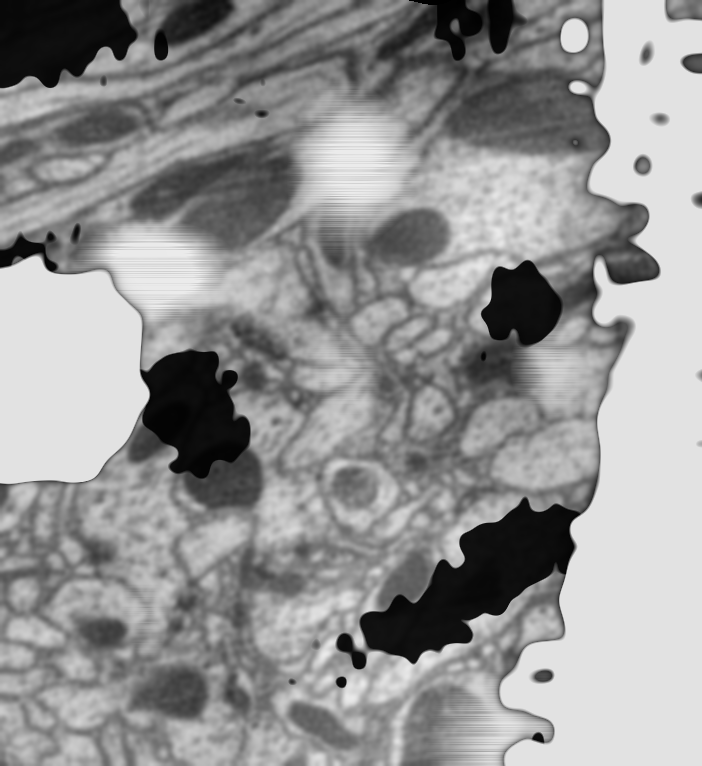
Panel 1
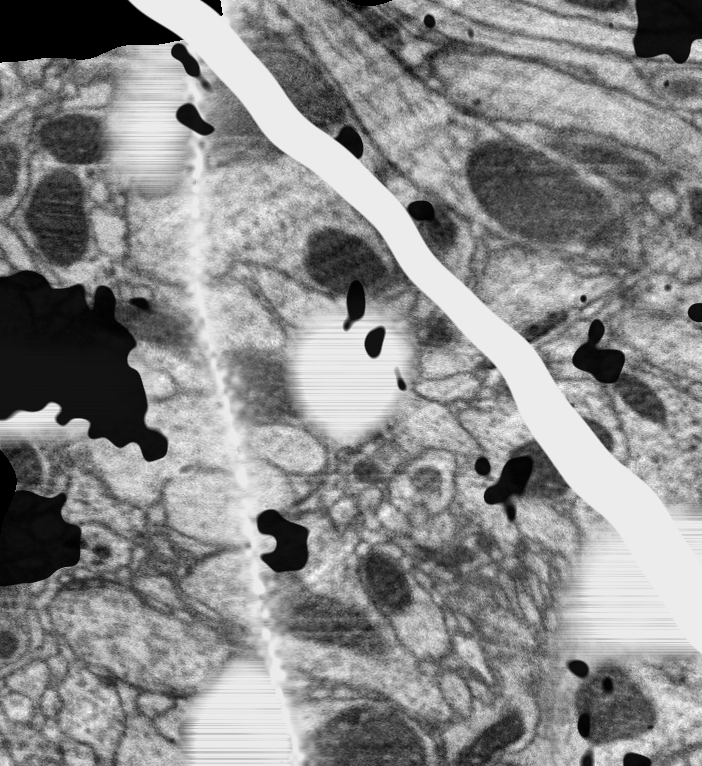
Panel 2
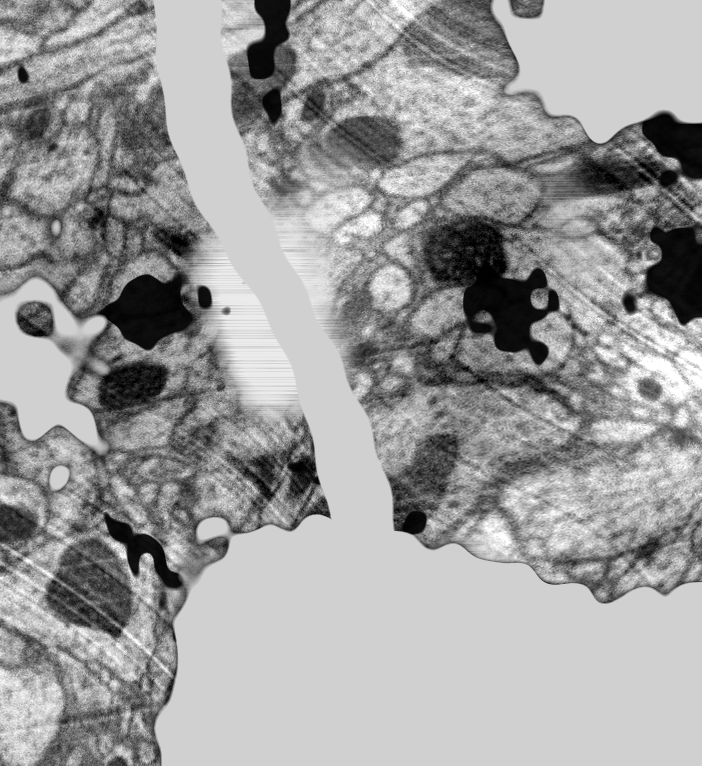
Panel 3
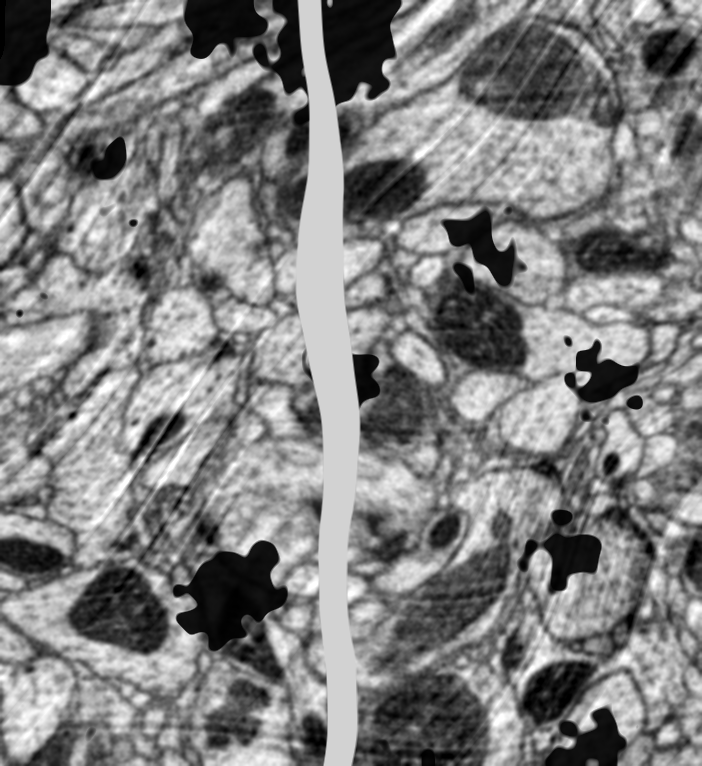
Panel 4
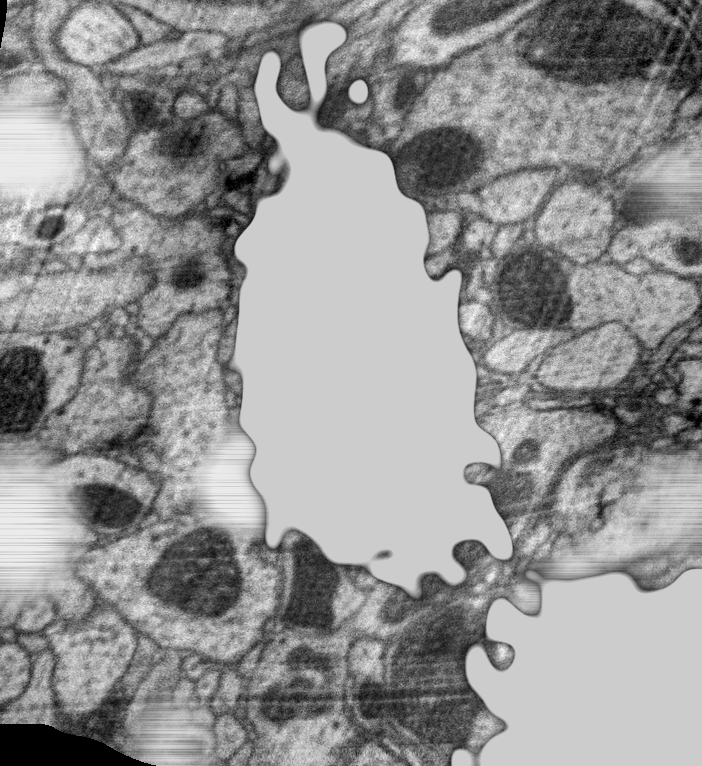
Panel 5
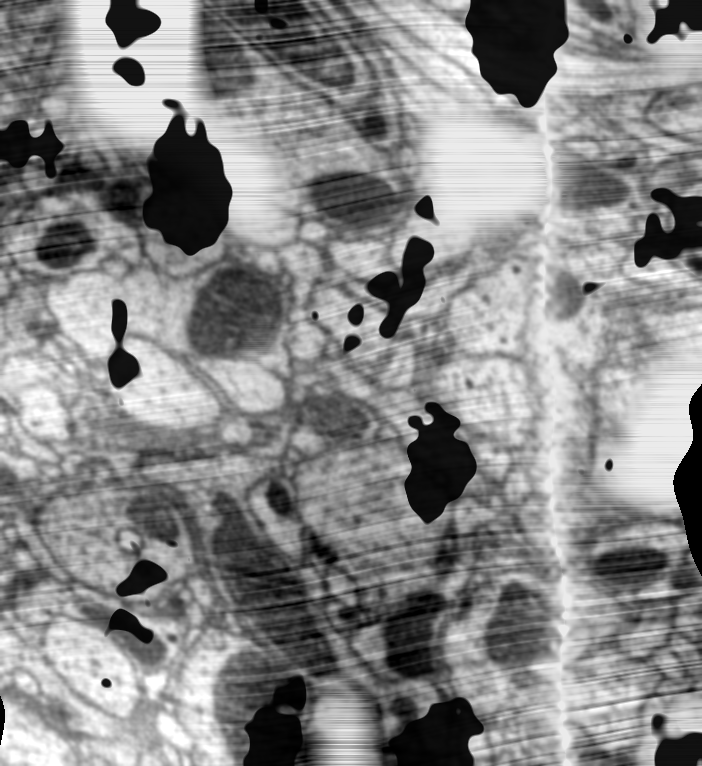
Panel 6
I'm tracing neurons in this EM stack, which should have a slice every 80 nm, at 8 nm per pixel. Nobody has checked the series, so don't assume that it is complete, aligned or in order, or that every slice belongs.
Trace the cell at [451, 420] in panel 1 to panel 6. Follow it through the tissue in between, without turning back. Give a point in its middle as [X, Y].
[306, 342]

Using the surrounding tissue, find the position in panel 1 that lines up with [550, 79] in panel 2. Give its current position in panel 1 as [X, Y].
[230, 106]

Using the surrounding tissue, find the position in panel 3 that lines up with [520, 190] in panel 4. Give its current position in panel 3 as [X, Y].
[500, 134]

